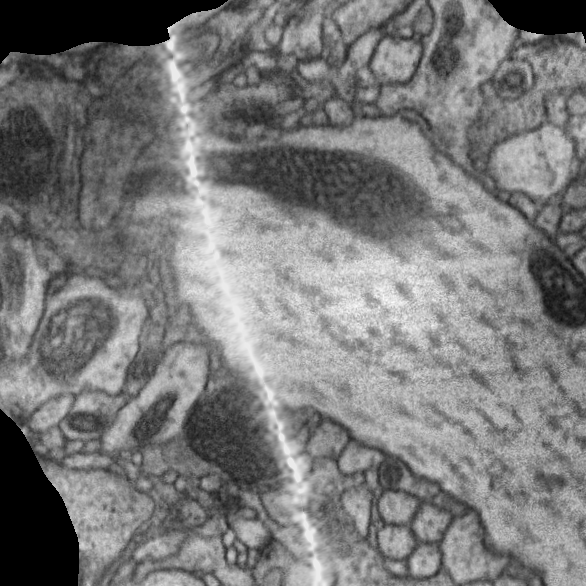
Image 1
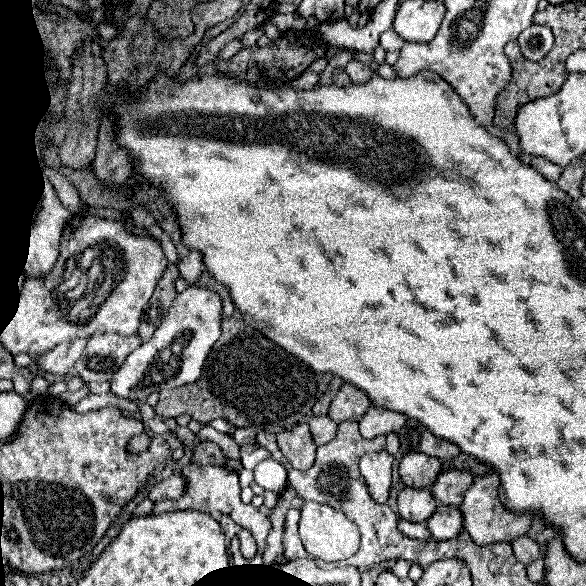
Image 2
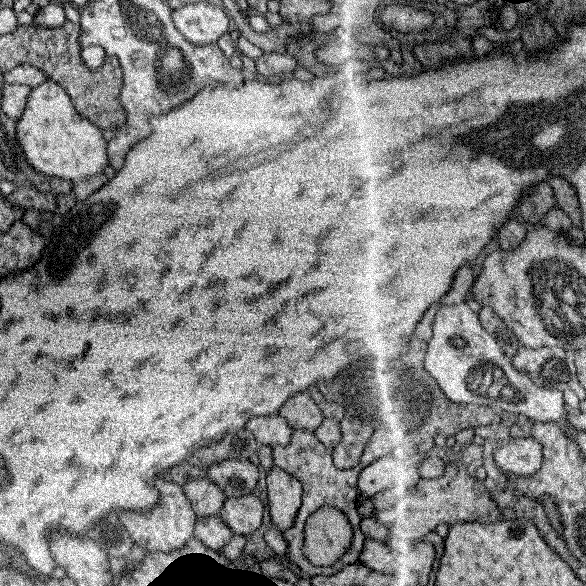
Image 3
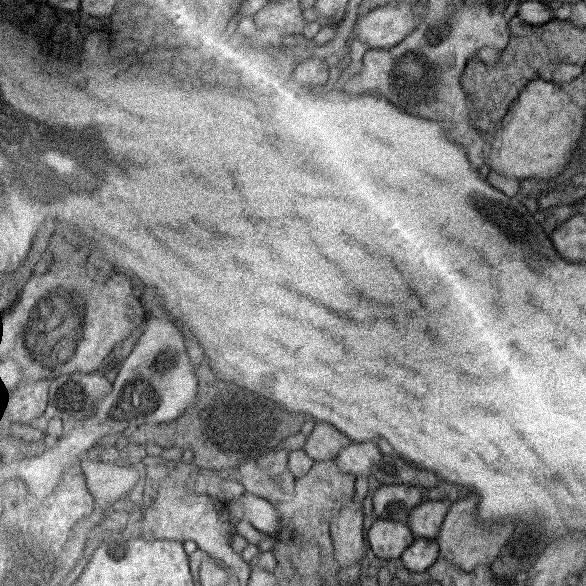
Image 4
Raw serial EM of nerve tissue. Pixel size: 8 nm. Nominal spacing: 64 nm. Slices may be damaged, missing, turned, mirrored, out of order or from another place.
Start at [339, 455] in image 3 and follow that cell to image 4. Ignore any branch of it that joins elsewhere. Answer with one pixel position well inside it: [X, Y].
[274, 464]

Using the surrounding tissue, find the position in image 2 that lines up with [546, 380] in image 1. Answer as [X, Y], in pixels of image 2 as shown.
[567, 343]

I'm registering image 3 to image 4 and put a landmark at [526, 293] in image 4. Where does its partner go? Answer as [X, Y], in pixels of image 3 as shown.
[74, 296]

